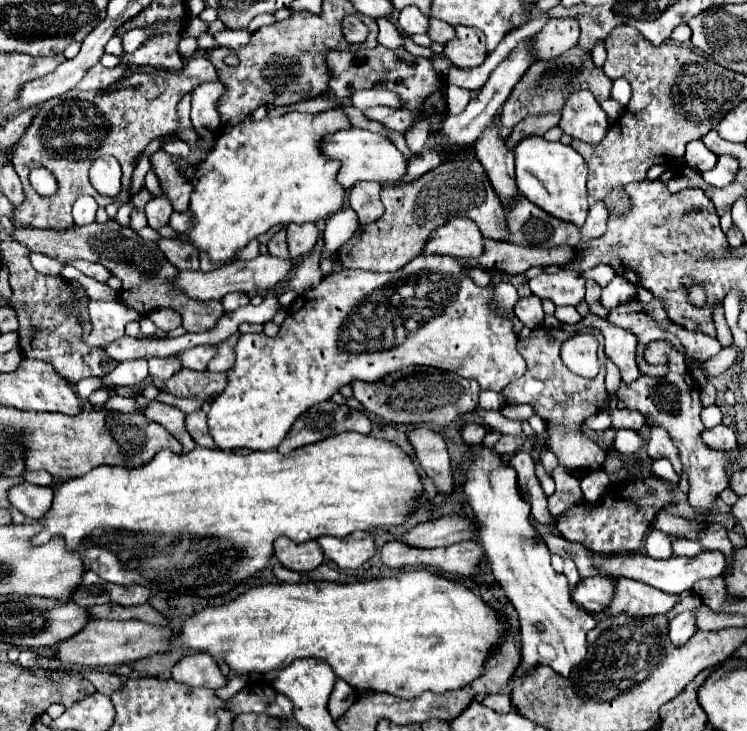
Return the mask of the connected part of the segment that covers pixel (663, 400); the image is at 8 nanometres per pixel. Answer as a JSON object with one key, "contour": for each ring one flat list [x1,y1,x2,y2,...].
{"contour":[[655,340,649,342,645,348,645,360,649,364,667,364,669,372,665,380,661,378,649,378,641,376,639,382,633,384,621,384,617,390,619,400,627,404,631,410,639,410,643,416,647,416,649,424,663,426,671,440,679,448,679,458,683,462,683,472,689,478,689,504,697,512,697,516,707,516,709,512,715,510,715,500,719,494,729,486,731,478,731,458,729,454,721,450,709,450,705,442,701,442,701,430,705,430,699,414,703,410,701,400,699,400,699,384,693,380,691,370,685,363,685,356,679,350,673,350,669,342,665,340]]}

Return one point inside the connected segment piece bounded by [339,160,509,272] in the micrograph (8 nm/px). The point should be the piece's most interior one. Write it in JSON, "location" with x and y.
{"location":[412,212]}

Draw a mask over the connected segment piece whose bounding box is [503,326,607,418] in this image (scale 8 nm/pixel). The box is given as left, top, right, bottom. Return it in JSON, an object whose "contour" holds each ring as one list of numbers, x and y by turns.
{"contour":[[545,326,533,328,531,336,525,340,519,340,519,354,527,362,527,372,523,378,511,382,503,394,509,404,529,404,533,406,535,414,549,416,591,416,595,412,605,410,607,390,605,390,605,356,601,350,601,372,597,378,587,380,581,376,575,376,569,372,569,368,563,368,563,362,559,358,559,346,569,338,569,332,553,330,551,334,545,330]]}

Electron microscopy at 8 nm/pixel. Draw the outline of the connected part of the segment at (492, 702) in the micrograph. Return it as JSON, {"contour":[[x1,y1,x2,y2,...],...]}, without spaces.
{"contour":[[489,694,489,696,483,700,483,706,491,708,491,710,495,710,495,712,499,712,499,714,507,714,507,712,513,710,511,700,509,700,509,696,505,696,505,694]]}

